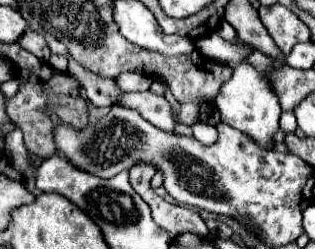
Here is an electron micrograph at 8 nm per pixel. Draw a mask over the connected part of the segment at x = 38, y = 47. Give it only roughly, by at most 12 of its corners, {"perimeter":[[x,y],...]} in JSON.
{"perimeter":[[28,30],[18,42],[40,60],[50,58],[44,36]]}

